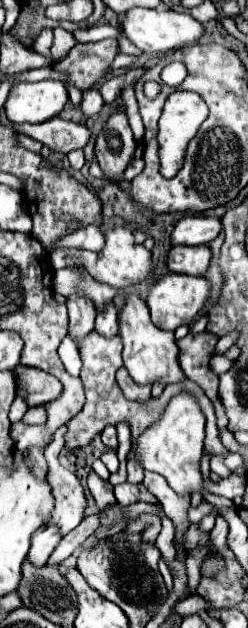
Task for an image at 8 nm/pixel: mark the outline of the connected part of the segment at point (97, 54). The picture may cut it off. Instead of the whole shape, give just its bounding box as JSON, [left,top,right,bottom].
[54,38,118,90]

